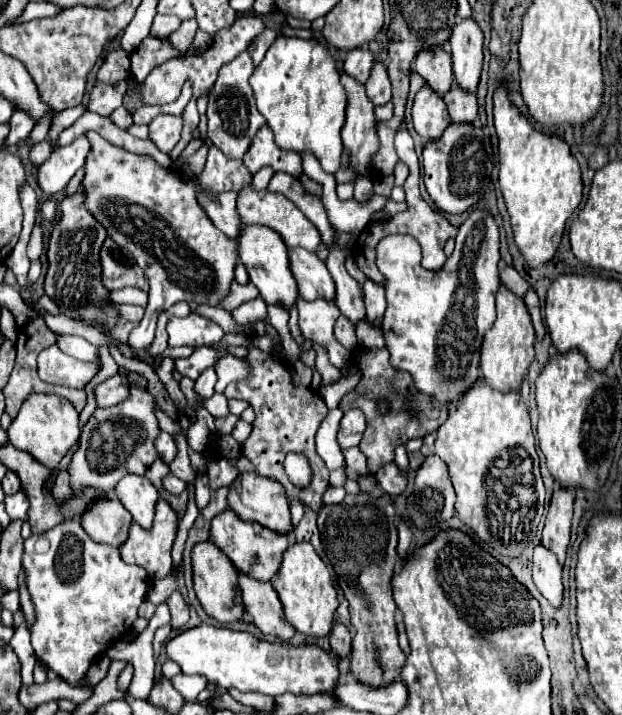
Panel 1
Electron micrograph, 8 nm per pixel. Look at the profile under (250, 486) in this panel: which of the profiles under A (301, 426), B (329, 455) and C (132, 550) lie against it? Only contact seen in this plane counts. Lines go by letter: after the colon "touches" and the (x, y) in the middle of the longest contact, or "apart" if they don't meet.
A: touches (276, 481)
B: apart
C: apart

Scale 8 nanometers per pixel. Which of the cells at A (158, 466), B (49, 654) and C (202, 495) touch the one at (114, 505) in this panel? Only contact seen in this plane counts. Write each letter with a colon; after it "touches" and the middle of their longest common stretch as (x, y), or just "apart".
A: apart
B: touches (94, 538)
C: apart

